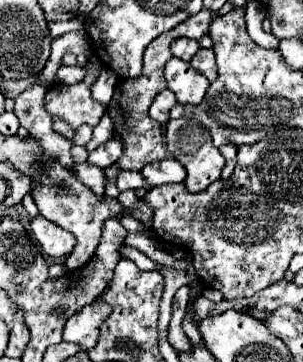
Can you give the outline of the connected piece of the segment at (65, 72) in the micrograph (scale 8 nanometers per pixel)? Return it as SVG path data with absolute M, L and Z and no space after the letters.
M61 65L59 73L57 73L57 81L65 83L65 85L79 83L79 81L83 81L83 77L85 77L85 67L65 67L65 65Z

